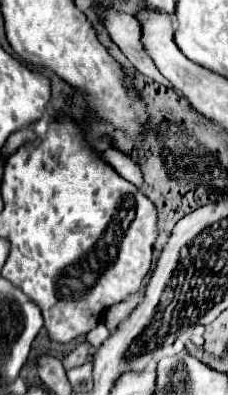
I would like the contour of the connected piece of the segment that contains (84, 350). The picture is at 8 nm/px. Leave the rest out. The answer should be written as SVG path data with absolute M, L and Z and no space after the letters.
M83 341L63 359L63 365L65 365L65 369L71 369L77 365L83 365L87 359L89 359L89 343Z

